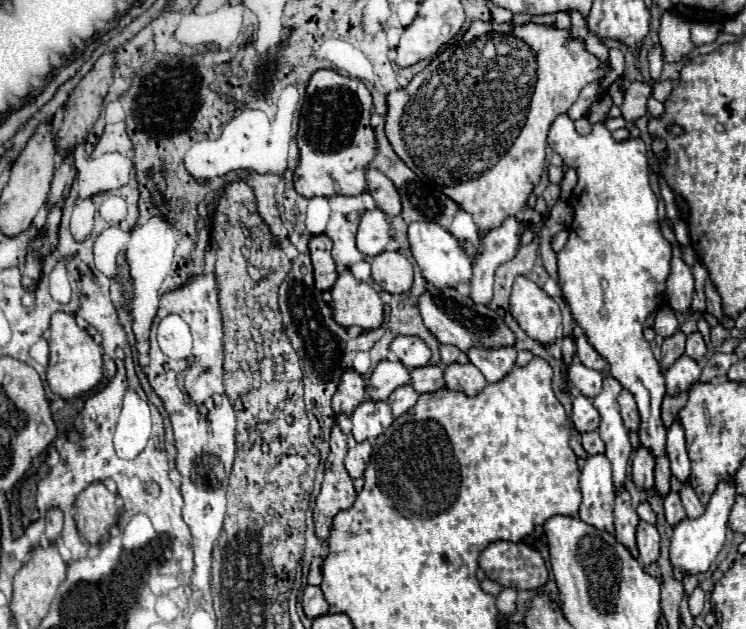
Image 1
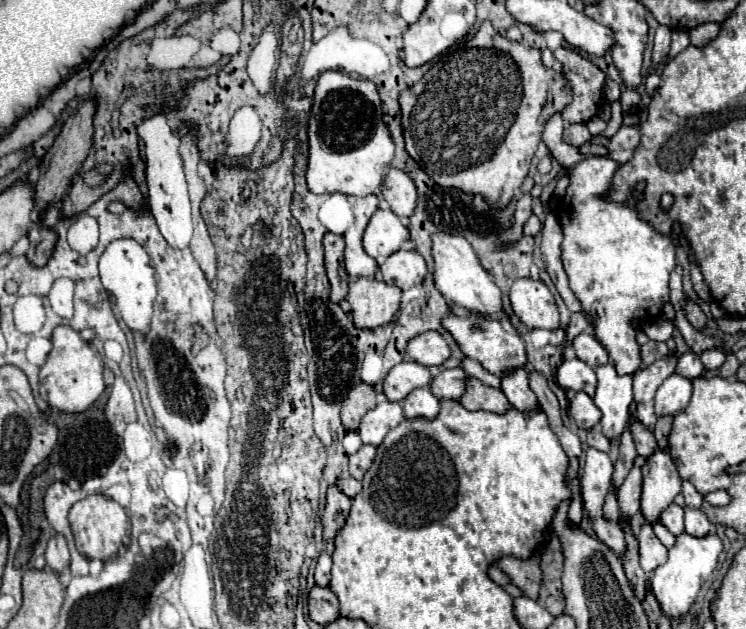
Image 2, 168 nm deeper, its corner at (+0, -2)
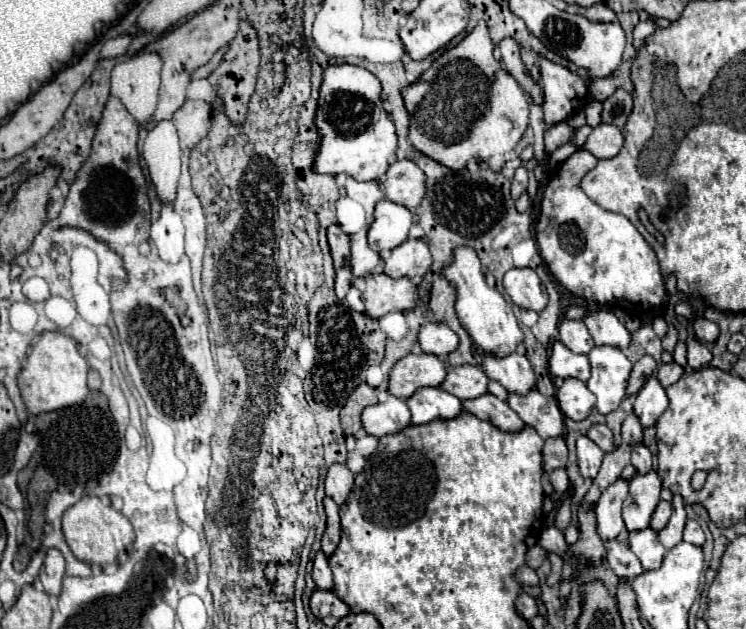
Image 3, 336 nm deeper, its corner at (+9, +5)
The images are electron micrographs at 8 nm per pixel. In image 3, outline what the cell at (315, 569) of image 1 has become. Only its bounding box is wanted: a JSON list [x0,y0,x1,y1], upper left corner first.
[313,551,333,589]

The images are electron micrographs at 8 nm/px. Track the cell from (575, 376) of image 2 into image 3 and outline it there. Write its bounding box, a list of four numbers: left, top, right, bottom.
[549,341,589,381]

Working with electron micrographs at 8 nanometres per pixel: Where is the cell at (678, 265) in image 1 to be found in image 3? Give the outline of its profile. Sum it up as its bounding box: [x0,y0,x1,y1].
[693,319,719,343]

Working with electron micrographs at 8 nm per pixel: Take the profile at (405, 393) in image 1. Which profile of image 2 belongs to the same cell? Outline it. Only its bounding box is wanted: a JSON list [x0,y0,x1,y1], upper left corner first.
[402,388,440,420]

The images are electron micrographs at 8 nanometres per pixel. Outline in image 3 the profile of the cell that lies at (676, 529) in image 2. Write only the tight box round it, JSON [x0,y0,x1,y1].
[649,501,673,531]

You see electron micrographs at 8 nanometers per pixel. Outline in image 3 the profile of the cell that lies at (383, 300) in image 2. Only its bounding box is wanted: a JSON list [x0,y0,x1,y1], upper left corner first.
[363,273,415,319]

